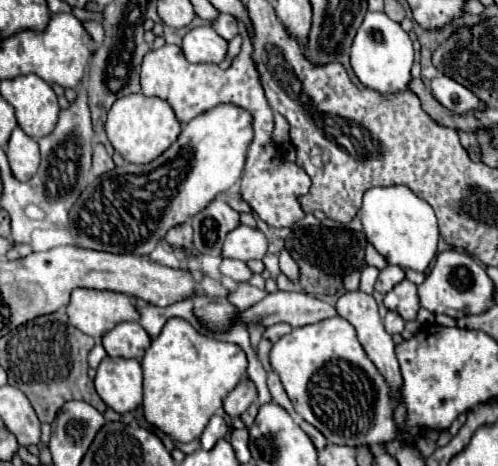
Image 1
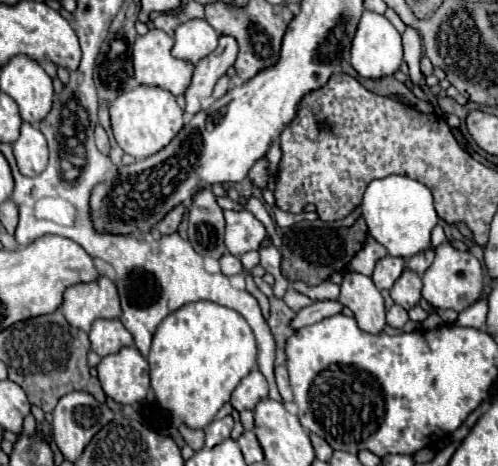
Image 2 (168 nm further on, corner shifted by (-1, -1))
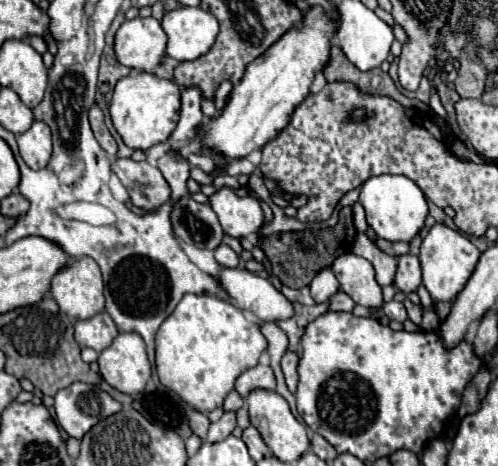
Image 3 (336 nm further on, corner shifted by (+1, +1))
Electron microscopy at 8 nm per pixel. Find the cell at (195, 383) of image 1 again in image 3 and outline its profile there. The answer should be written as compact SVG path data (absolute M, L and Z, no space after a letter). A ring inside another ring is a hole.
M187 294L175 306L171 316L159 326L155 336L155 370L159 382L173 390L183 402L187 402L193 410L209 414L211 410L223 406L225 396L233 390L237 376L251 366L257 364L261 352L267 348L265 336L259 332L255 322L245 320L241 310L237 310L231 302L219 300L211 294Z

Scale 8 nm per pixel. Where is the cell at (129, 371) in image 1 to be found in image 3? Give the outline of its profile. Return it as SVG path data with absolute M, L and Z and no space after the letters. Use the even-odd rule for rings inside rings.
M121 332L113 344L99 354L97 362L103 380L123 394L143 392L151 378L143 340L131 332Z

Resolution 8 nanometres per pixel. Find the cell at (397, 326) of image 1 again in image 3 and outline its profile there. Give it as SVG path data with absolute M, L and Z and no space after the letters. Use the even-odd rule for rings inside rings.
M391 300L387 304L383 304L383 312L389 320L397 320L397 322L405 322L407 320L407 312L405 312L405 306L397 300Z

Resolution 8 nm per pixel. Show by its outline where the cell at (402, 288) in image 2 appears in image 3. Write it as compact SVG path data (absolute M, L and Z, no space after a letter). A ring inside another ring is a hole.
M413 254L399 256L399 268L395 274L395 288L403 294L411 294L411 292L417 292L419 284L421 284L419 258Z

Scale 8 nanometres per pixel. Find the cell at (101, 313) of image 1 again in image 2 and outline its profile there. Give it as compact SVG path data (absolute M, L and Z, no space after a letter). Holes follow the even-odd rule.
M107 276L73 284L63 294L61 312L71 326L89 332L93 320L121 316L117 288Z

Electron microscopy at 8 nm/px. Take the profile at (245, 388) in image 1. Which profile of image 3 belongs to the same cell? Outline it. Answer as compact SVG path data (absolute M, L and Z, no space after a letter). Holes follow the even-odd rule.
M257 364L257 366L245 370L237 378L237 382L235 382L235 390L239 392L241 398L247 398L249 392L259 390L259 388L261 390L275 390L275 376L273 376L273 372L271 372L269 366Z

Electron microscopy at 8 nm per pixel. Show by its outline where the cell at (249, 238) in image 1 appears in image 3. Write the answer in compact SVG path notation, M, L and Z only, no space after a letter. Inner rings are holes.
M221 188L209 200L223 232L237 240L255 234L263 226L263 212L255 198L239 198L231 188Z

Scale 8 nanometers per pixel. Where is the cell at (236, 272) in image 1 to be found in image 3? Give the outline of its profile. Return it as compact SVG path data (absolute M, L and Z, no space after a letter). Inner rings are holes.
M221 244L217 250L215 250L215 260L225 266L225 268L237 268L239 266L239 256L227 246L227 244Z

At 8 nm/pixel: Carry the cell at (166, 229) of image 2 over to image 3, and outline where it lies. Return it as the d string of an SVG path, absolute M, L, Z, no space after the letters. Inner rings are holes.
M119 158L113 162L113 172L129 190L133 206L147 214L153 214L161 204L171 198L171 188L167 180L161 176L159 168L153 168L147 162ZM135 184L139 184L139 188L135 188Z

